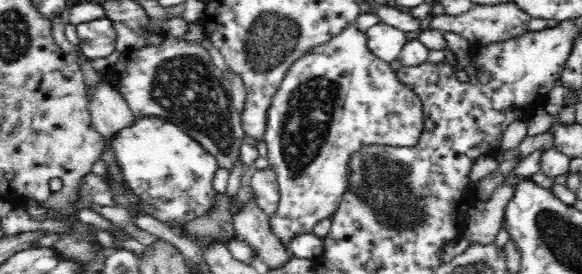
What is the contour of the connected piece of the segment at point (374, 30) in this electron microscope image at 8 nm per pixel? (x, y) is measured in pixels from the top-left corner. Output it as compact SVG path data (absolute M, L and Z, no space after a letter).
M385 23L369 27L365 31L365 38L367 38L365 43L367 49L388 64L398 59L400 51L407 43L407 35L404 31Z

